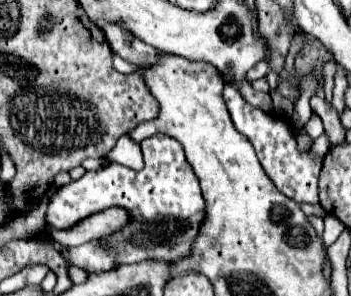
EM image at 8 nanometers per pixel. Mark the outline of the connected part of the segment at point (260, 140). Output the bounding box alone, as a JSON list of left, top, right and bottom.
[222,85,322,205]

